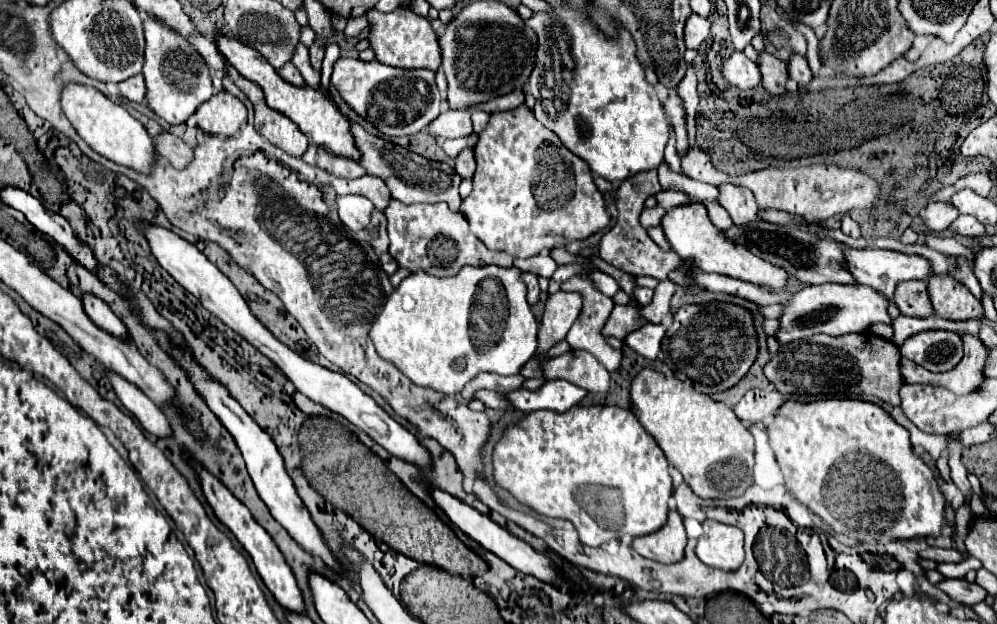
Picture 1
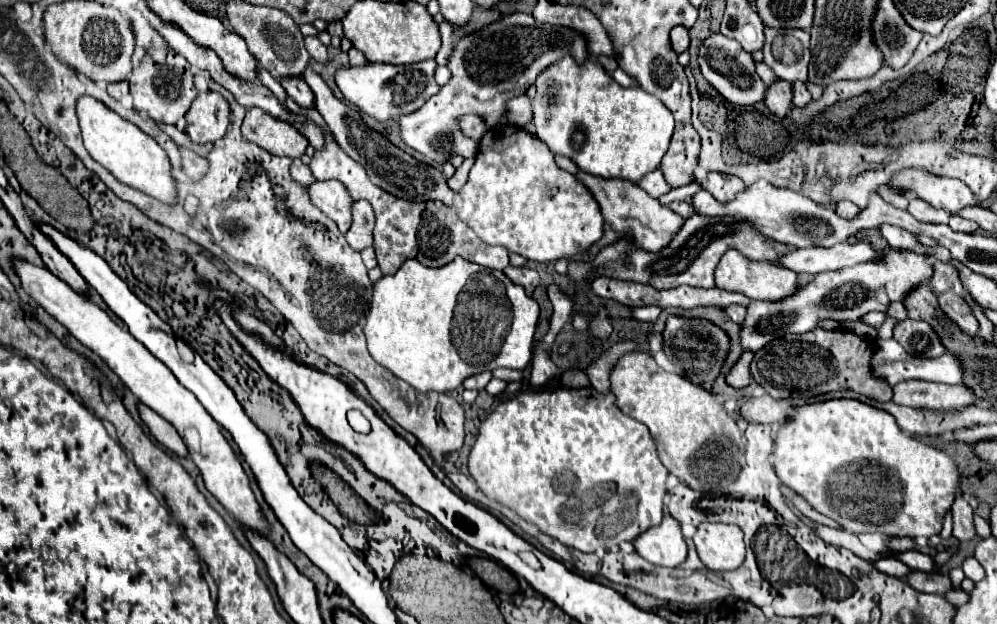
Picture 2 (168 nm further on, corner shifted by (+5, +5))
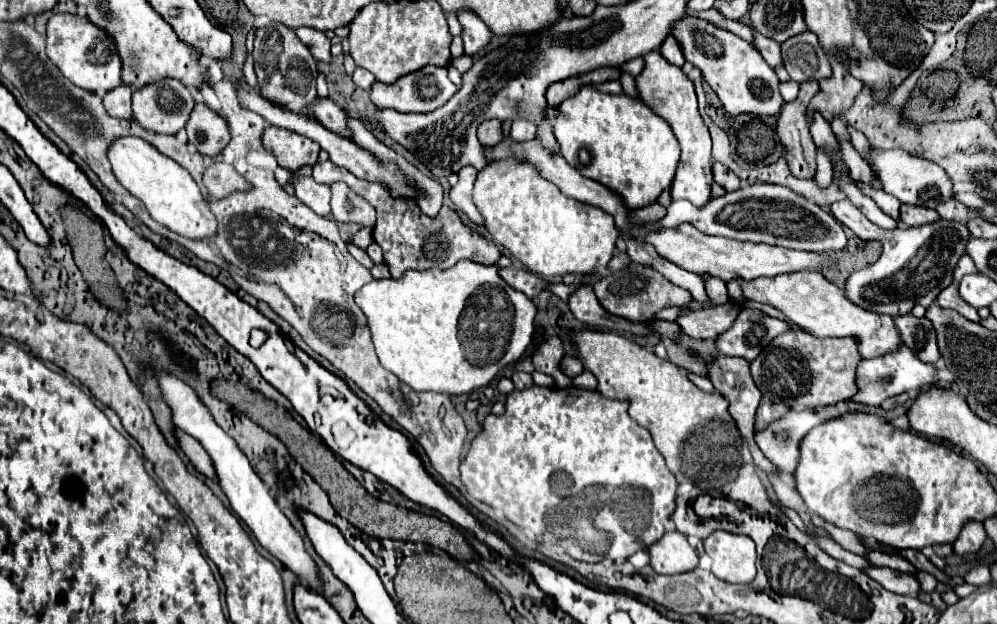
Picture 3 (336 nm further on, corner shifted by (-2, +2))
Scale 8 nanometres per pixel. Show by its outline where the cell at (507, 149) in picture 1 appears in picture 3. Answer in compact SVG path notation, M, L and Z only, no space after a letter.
M491 163L487 165L475 181L473 201L481 215L485 217L485 227L493 235L493 239L503 245L511 257L519 259L531 273L541 277L553 277L553 275L591 275L597 267L607 267L615 253L615 241L619 237L619 231L615 227L615 221L609 213L601 211L599 207L575 201L559 191L555 183L539 177L539 173L533 167L527 167L527 163Z

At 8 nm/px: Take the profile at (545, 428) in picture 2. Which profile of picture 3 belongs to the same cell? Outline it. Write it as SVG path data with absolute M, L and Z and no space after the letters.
M529 387L529 389L523 389L523 391L513 391L507 395L507 401L505 401L505 413L503 415L487 415L485 421L483 421L483 429L481 433L473 439L471 447L469 447L469 453L465 457L465 461L461 461L461 483L465 485L467 493L471 497L475 497L477 501L493 507L493 509L501 509L501 513L511 521L515 523L517 527L521 527L525 533L529 535L535 535L535 539L539 541L545 541L545 543L553 543L553 545L559 545L565 549L565 553L569 553L573 559L579 559L579 561L599 561L601 557L607 555L607 547L591 547L593 543L593 537L597 535L603 535L605 531L599 531L595 525L593 525L593 517L603 511L605 507L609 507L611 515L615 515L615 519L619 521L619 527L623 527L625 533L629 533L629 543L627 543L627 555L631 555L631 551L639 551L639 549L647 549L651 547L655 541L661 539L661 535L665 533L665 521L673 515L675 511L675 489L677 489L677 481L673 477L673 473L667 469L665 465L665 459L663 455L657 451L657 447L653 445L653 439L649 435L647 429L643 429L637 421L633 421L627 413L627 403L625 401L617 401L617 399L607 399L603 395L599 395L597 391L587 391L587 389L579 389L579 387L565 387L565 389L559 389L559 387Z

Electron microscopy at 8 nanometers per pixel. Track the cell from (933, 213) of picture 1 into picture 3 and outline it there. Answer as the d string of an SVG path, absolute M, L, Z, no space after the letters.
M901 205L899 209L899 221L897 225L923 225L923 223L933 223L935 219L939 219L935 209L927 209L927 207L911 207L911 205Z

